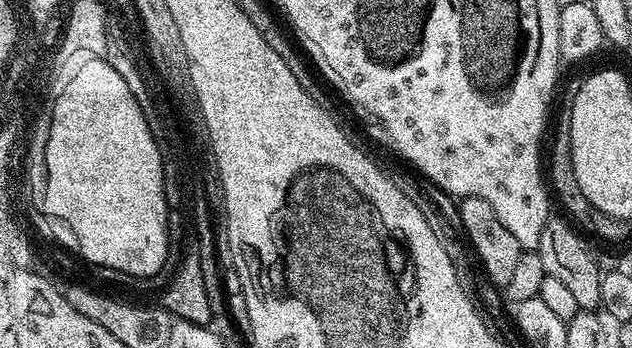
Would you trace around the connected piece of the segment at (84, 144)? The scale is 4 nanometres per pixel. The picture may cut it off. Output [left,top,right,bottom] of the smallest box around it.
[48,56,171,280]

